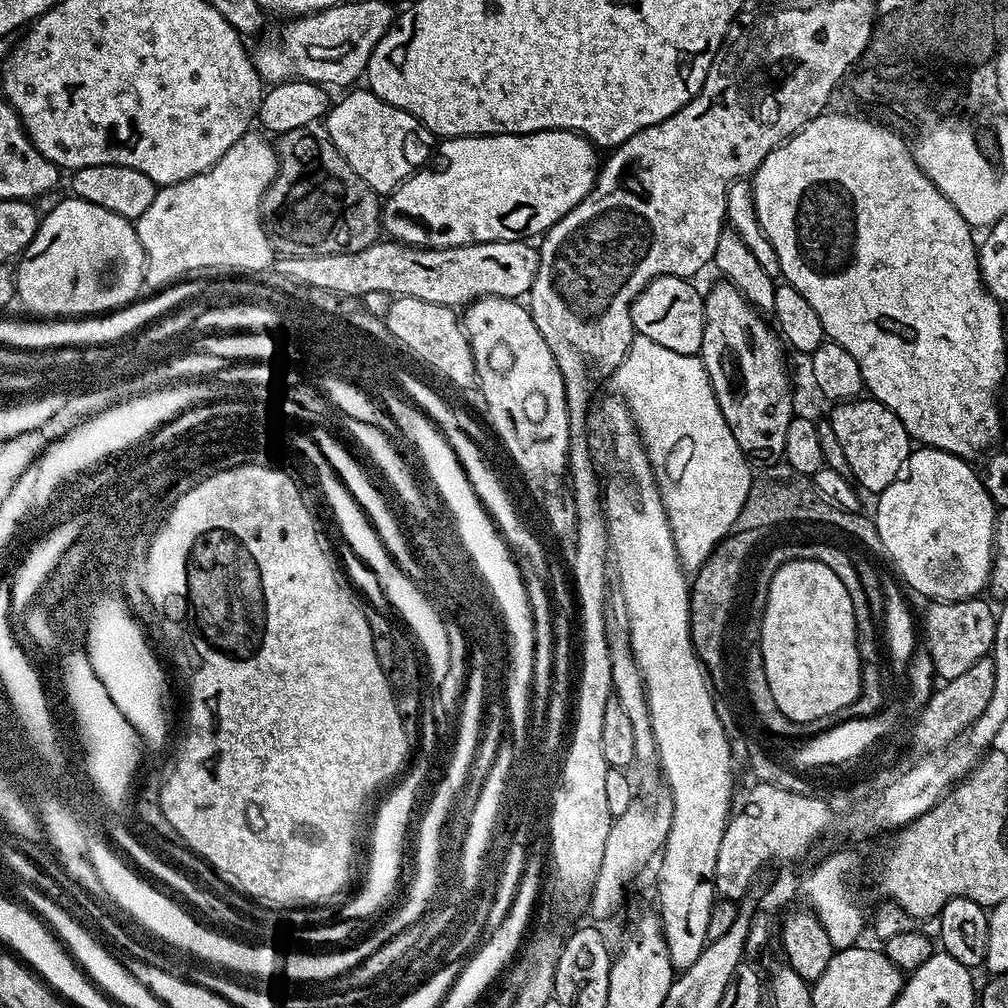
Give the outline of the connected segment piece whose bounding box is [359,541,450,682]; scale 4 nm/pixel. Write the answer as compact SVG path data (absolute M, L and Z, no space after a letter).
M381 541L374 542L372 546L368 546L368 554L359 560L364 568L368 567L372 571L372 576L376 579L378 587L384 591L386 599L392 603L391 611L406 625L408 631L418 638L418 642L424 651L424 659L427 667L430 669L430 676L444 682L447 678L448 659L450 658L450 650L447 644L447 630L445 621L440 621L440 616L436 613L437 605L424 597L424 592L419 583L403 571L393 560L386 546Z

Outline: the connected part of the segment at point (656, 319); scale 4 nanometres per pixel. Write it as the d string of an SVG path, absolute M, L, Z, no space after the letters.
M661 276L659 280L651 280L642 290L640 297L632 303L632 325L636 327L637 333L650 338L650 342L658 342L658 346L666 346L666 350L697 355L704 333L704 296L692 284L695 283L683 276Z

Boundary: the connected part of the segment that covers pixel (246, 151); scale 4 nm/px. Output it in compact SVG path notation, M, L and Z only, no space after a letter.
M249 134L238 138L238 142L234 142L234 146L230 146L230 150L226 150L226 154L222 154L222 158L218 158L218 162L212 168L207 168L202 174L186 178L177 184L165 184L157 191L154 202L150 202L150 207L146 210L146 214L142 214L134 221L136 233L144 247L144 258L146 267L144 269L144 283L152 290L167 288L173 282L179 281L181 278L187 277L189 274L200 274L203 268L229 268L232 274L260 274L263 268L271 269L274 264L274 249L272 247L272 239L269 238L268 232L264 228L264 221L260 219L260 203L266 194L266 190L270 186L270 182L274 182L276 177L276 149L273 141L267 135Z

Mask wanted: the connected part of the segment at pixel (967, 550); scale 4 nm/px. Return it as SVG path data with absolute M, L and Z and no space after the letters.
M917 447L915 451L909 455L907 465L902 475L890 486L886 486L886 490L879 493L877 499L880 501L876 504L874 521L878 535L882 538L882 546L884 547L887 558L892 559L893 566L900 571L901 577L899 576L899 579L903 581L905 585L908 583L914 591L921 592L924 596L929 596L927 599L932 602L942 600L970 600L979 597L988 587L988 575L992 569L992 539L994 538L994 530L996 529L996 513L998 509L996 503L990 498L990 494L986 490L983 479L978 475L977 469L975 472L972 467L973 465L969 463L969 461L964 460L960 456L943 452L937 448Z

